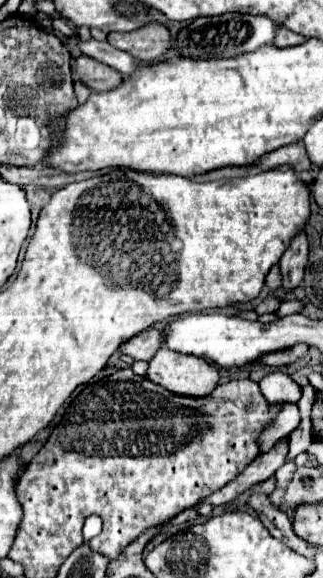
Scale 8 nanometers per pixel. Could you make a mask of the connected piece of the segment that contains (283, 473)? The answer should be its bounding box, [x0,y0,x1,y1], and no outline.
[275,459,296,488]

